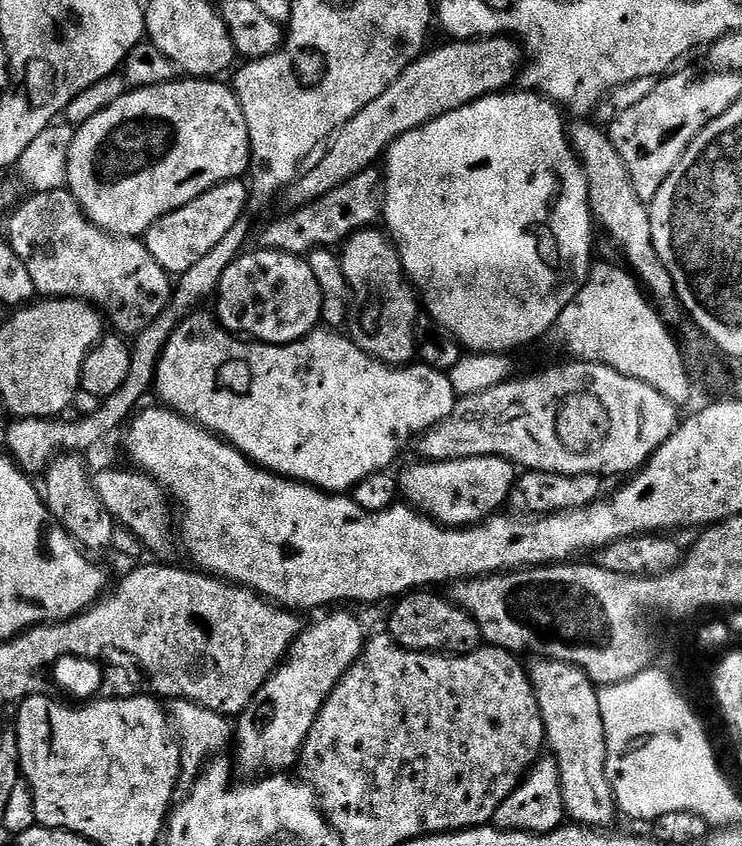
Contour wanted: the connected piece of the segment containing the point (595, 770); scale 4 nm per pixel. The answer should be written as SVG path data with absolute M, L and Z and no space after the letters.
M557 660L535 661L536 665L530 668L532 689L538 702L538 710L542 714L544 735L547 747L552 748L560 771L560 785L562 786L562 802L564 815L573 825L597 830L607 829L608 823L618 813L618 792L610 786L610 778L606 774L606 730L602 726L602 710L598 706L598 688L591 678L581 668L572 664L563 664Z

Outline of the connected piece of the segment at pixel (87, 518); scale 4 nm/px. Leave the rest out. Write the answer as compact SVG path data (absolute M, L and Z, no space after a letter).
M80 454L59 455L43 473L42 495L50 514L72 535L73 540L88 554L109 551L112 539L118 531L117 521L102 506L98 490L94 490L92 476L84 465L85 457Z

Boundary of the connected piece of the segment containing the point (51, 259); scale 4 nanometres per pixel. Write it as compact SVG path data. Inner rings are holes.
M67 187L29 197L11 213L6 239L14 254L22 258L41 297L83 300L103 313L117 333L128 338L146 330L166 310L174 284L168 281L169 273L154 262L143 239L103 232L84 215Z

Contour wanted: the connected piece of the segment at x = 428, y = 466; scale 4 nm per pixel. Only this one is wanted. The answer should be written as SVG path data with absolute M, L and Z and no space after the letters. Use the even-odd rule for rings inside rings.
M475 456L465 460L430 460L415 462L404 473L399 473L400 496L417 512L423 512L429 520L446 528L470 528L473 524L481 524L488 517L497 515L500 507L508 504L508 495L516 484L518 469L509 460L501 456Z

